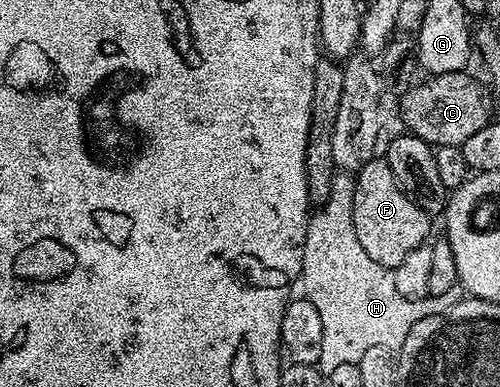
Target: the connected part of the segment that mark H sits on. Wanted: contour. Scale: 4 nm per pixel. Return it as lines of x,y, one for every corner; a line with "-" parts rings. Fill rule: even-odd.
340,171
332,179
330,199
319,206
308,218
308,230
302,251
302,267
299,284
304,284
303,296
314,303
318,316
322,319
322,359
319,368
327,371
342,363
358,363
370,347
386,347
395,350
406,343
406,326
409,324
408,312
414,309
414,302
398,295
398,287
394,287
392,270
382,267
382,263
374,263
370,255
358,243
358,235
354,235
354,187
355,180
349,174

